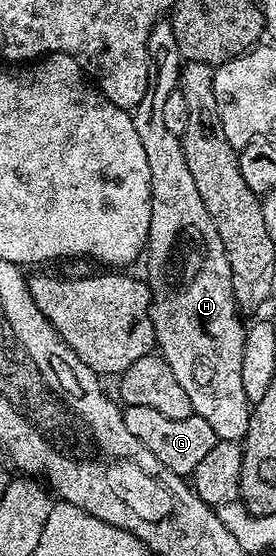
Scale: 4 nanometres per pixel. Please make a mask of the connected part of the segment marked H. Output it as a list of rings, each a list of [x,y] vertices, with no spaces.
[[[168,20],[158,21],[152,28],[148,36],[148,88],[144,92],[144,100],[135,106],[132,117],[136,124],[136,132],[140,135],[140,145],[144,147],[144,153],[148,156],[148,172],[150,173],[150,203],[152,204],[152,220],[150,221],[150,231],[146,237],[146,249],[144,251],[144,263],[146,262],[146,274],[144,281],[150,285],[150,315],[154,325],[154,340],[157,353],[176,372],[176,381],[188,392],[188,400],[192,400],[194,413],[200,415],[208,424],[212,424],[212,432],[219,440],[227,442],[238,442],[246,437],[248,432],[248,420],[252,405],[248,396],[245,395],[243,381],[240,380],[240,366],[243,359],[244,344],[247,327],[242,324],[243,315],[238,308],[238,302],[234,299],[232,292],[232,264],[228,264],[228,252],[224,252],[224,240],[220,240],[220,232],[216,232],[216,224],[212,224],[212,216],[208,216],[208,208],[204,208],[204,200],[200,200],[200,192],[196,192],[196,180],[192,180],[192,172],[188,172],[188,160],[184,160],[184,148],[182,139],[177,134],[168,132],[168,127],[164,124],[164,104],[168,101],[168,96],[178,89],[178,77],[182,74],[184,59],[180,52],[180,44],[176,44],[176,32],[172,32],[172,24]]]

